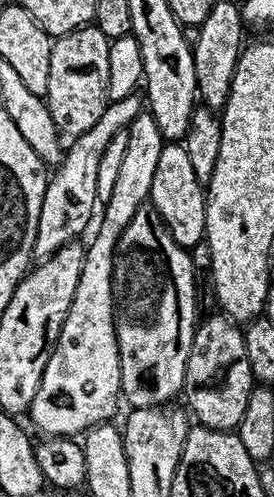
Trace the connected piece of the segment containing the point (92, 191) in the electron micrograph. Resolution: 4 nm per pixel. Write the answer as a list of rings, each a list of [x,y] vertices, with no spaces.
[[[136,95],[121,101],[109,101],[106,111],[102,111],[102,119],[98,119],[98,123],[90,127],[90,131],[75,138],[69,149],[67,146],[63,150],[59,165],[55,166],[54,172],[49,176],[46,195],[42,199],[42,211],[38,215],[38,235],[34,235],[32,248],[33,258],[37,262],[54,255],[64,245],[79,238],[79,233],[88,224],[93,224],[94,214],[98,209],[98,162],[102,160],[102,151],[106,151],[106,143],[110,143],[110,139],[114,139],[118,131],[127,129],[141,111],[142,101]]]

